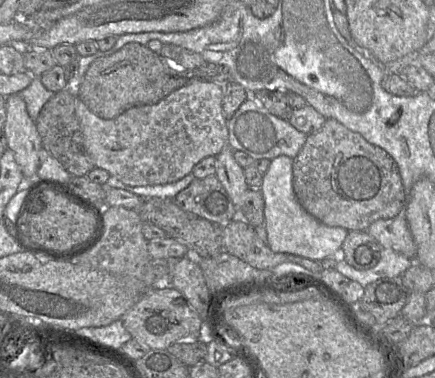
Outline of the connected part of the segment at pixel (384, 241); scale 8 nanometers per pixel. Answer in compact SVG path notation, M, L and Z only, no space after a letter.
M404 214L378 219L367 230L383 248L392 248L416 261L417 246Z

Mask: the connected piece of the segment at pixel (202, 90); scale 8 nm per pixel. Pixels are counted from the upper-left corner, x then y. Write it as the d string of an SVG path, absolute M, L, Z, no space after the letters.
M191 80L156 104L133 107L114 119L101 119L78 97L76 116L84 139L84 147L95 168L106 170L122 183L154 186L176 182L188 174L202 159L216 157L228 145L227 120L222 110L224 88L222 85Z

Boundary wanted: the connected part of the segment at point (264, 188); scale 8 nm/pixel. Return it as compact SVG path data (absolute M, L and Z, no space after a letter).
M281 155L271 160L270 167L263 176L260 191L265 201L264 225L267 231L267 245L272 251L320 261L329 255L340 253L349 230L328 226L301 206L293 189L292 158Z

